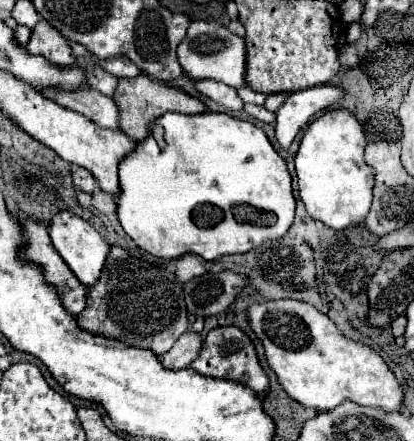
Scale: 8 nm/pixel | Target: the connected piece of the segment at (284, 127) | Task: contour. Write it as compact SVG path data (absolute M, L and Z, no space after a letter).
M317 85L291 93L275 113L275 137L283 149L291 145L297 131L311 121L313 115L335 105L345 93L335 85Z

